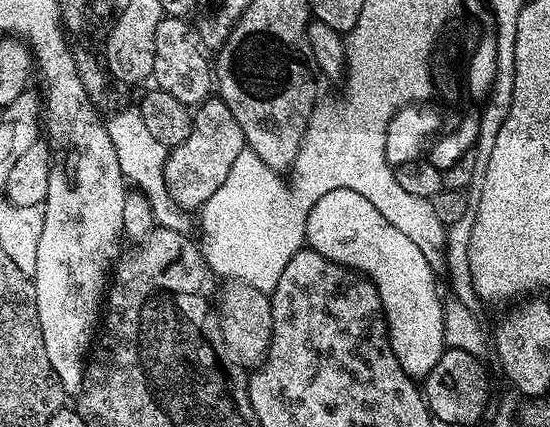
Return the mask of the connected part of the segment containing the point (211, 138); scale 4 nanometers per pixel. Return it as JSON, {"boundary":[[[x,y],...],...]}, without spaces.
{"boundary":[[[212,96],[204,100],[193,113],[194,126],[188,138],[180,146],[171,149],[164,166],[164,180],[169,196],[174,204],[179,205],[187,212],[201,209],[208,198],[220,188],[232,168],[236,158],[246,148],[246,139],[243,130],[232,110],[228,109],[221,97]]]}

